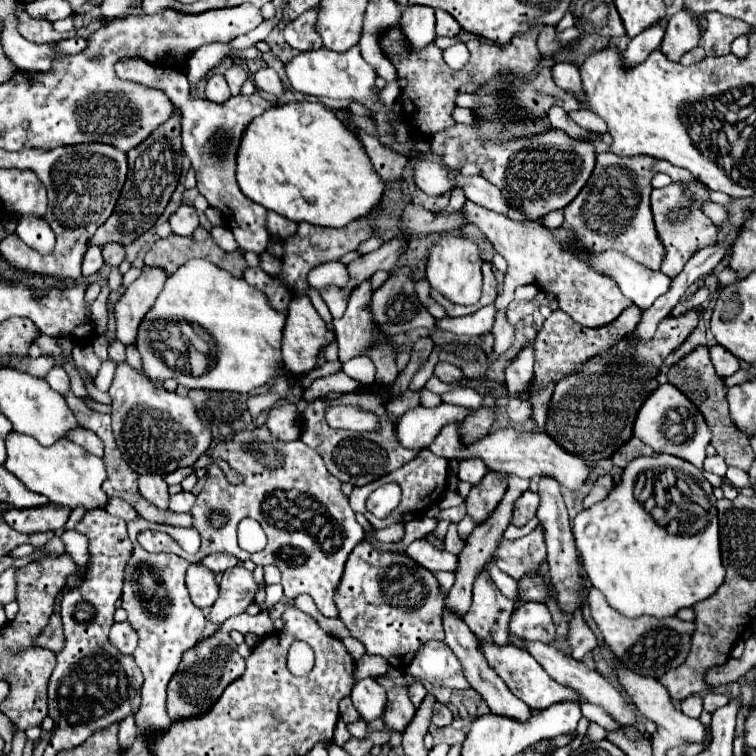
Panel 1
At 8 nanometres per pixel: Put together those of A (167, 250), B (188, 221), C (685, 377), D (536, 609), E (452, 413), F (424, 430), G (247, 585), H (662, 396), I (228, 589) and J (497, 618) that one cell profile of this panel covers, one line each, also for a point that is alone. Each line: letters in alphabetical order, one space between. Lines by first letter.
A
B
C
D
E F
G I
H
J

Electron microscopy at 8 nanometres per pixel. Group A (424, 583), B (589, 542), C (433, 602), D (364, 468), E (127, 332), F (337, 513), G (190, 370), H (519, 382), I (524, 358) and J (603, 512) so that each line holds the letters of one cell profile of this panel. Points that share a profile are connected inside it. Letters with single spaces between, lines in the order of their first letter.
A C
B J
D
E
F
G
H I

